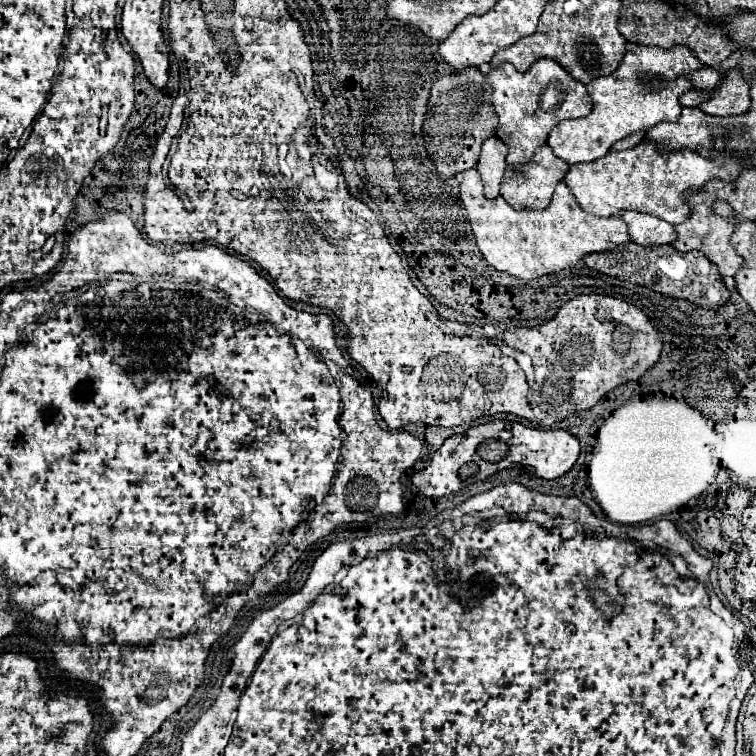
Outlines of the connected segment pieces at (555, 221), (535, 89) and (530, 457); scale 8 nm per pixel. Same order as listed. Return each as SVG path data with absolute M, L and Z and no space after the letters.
M468 168L456 176L460 182L458 188L462 206L466 210L466 220L472 226L478 248L488 264L500 272L532 280L574 266L590 252L606 252L630 240L624 220L616 216L598 218L594 214L586 214L572 196L568 184L564 184L564 180L558 182L552 202L544 210L516 210L502 196L498 196L496 200L488 200L484 196L482 180L476 168Z
M550 58L536 60L534 66L520 74L510 64L504 64L496 70L488 72L488 80L494 88L492 106L498 114L498 130L496 136L508 146L506 162L526 164L534 156L536 148L546 144L548 132L564 118L582 118L592 112L594 102L582 82L572 78L558 62Z
M510 422L508 428L510 428L510 438L506 440L508 456L504 460L496 462L498 470L512 468L514 464L518 464L518 466L534 470L534 474L540 476L540 478L554 480L554 478L566 474L576 464L576 460L578 460L580 442L568 430L540 430L540 428L524 426L522 422Z

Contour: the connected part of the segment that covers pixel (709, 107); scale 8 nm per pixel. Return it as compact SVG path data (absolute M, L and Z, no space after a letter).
M728 72L722 86L714 90L712 98L700 106L706 114L738 116L750 110L750 86L740 72Z

